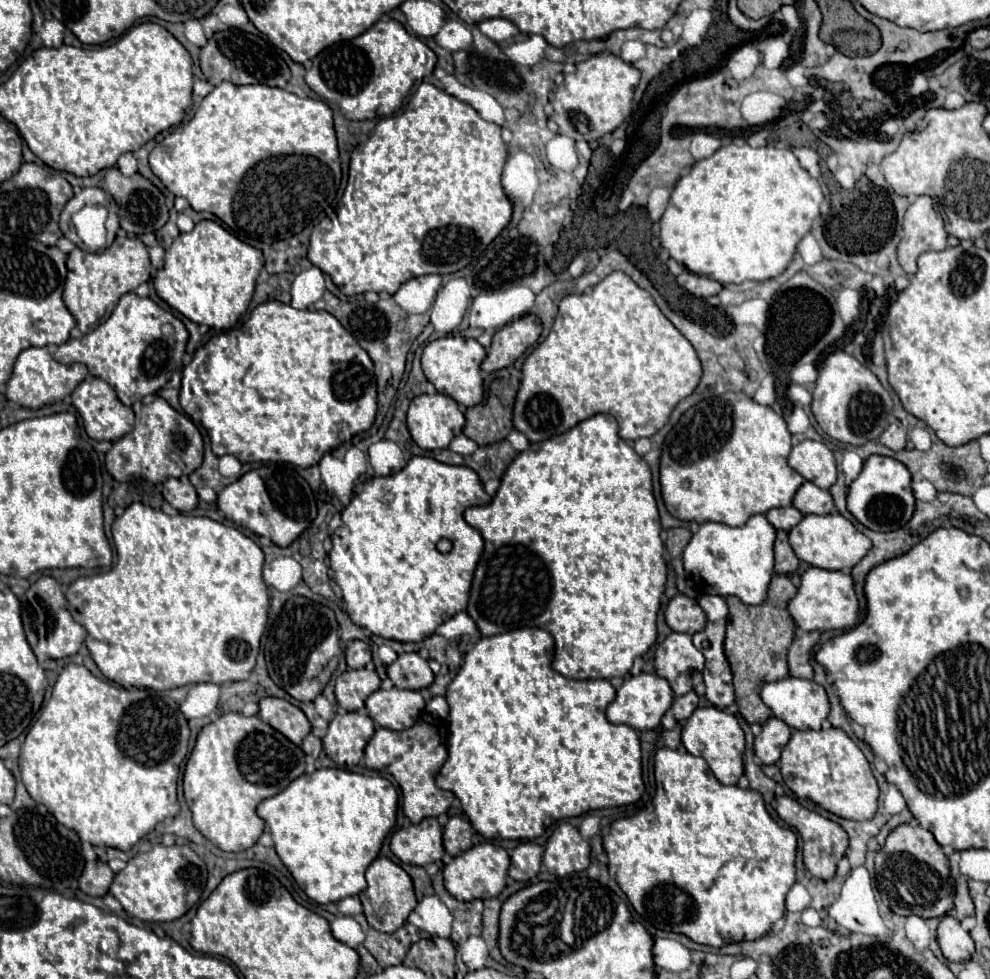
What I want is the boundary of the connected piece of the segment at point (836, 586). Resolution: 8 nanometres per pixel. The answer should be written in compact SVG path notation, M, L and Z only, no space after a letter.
M810 566L802 574L802 584L798 594L788 604L790 616L800 630L848 630L858 622L858 596L854 590L852 576L846 572L832 572L824 568Z

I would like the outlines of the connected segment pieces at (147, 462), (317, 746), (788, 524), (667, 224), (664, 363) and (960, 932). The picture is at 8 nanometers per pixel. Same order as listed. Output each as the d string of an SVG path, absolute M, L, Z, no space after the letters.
M156 398L144 404L138 412L134 432L116 440L112 450L106 454L106 470L118 482L130 482L146 478L148 482L164 482L166 478L190 476L202 464L202 436L194 422L176 412L164 398Z
M308 734L308 736L304 738L304 742L302 742L302 750L304 750L306 754L310 754L310 756L318 758L318 756L320 756L320 752L322 752L322 740L320 740L320 738L316 738L314 734Z
M786 506L786 508L774 508L770 510L768 514L768 520L770 524L776 528L776 530L792 530L804 516L800 510L796 510L794 506Z
M748 144L722 146L710 158L698 160L672 190L668 208L660 220L662 246L674 258L668 260L667 267L671 274L678 276L686 266L694 274L710 276L720 284L742 284L746 280L762 282L776 278L786 270L798 242L810 232L812 222L820 216L822 200L824 194L818 180L800 166L790 148L752 148Z
M612 272L592 292L562 298L550 334L524 360L514 406L514 428L524 432L530 442L542 442L568 432L594 414L612 414L620 424L620 438L626 442L650 438L668 422L674 406L694 392L700 376L702 364L696 350L660 312L654 298L636 286L628 274Z
M944 916L938 926L938 944L950 962L966 962L974 956L974 942L970 934L952 916Z

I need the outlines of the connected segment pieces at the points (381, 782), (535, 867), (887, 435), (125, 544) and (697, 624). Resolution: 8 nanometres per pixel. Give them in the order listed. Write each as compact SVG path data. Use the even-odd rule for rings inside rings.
M322 768L312 774L302 774L286 790L260 802L258 816L268 824L274 838L274 848L298 886L312 900L330 904L346 896L356 896L366 888L364 872L378 856L386 834L394 828L396 810L398 792L386 778L346 772L342 768Z
M524 842L516 846L512 852L512 864L508 870L510 878L520 882L532 880L540 872L542 856L544 856L544 848L538 846L536 842Z
M894 420L880 436L880 442L892 450L902 450L906 446L906 428L898 420Z
M140 502L130 504L124 510L124 514L114 520L112 536L114 536L114 544L116 544L116 552L118 552L116 566L106 574L82 576L82 578L74 580L65 593L67 609L73 618L88 630L86 646L88 646L94 662L102 670L102 674L106 678L114 680L116 684L124 686L124 688L150 688L150 690L172 690L172 688L178 688L178 686L198 684L198 682L224 684L224 682L246 680L256 666L256 654L260 650L260 638L262 638L264 628L266 628L268 606L270 606L268 588L262 580L264 554L258 548L258 544L254 544L240 530L236 530L232 526L224 526L224 524L214 522L210 518L182 513L169 516L162 510L154 510L154 508L144 506Z
M676 594L666 612L666 624L674 630L674 632L684 632L684 634L696 634L700 630L704 630L706 626L706 614L704 610L698 606L696 600L684 596L684 594Z

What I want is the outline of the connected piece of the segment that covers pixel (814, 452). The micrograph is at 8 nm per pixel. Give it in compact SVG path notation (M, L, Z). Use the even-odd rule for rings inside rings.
M804 440L796 444L788 458L790 468L800 472L806 480L814 482L818 488L830 488L836 482L836 458L824 442Z

